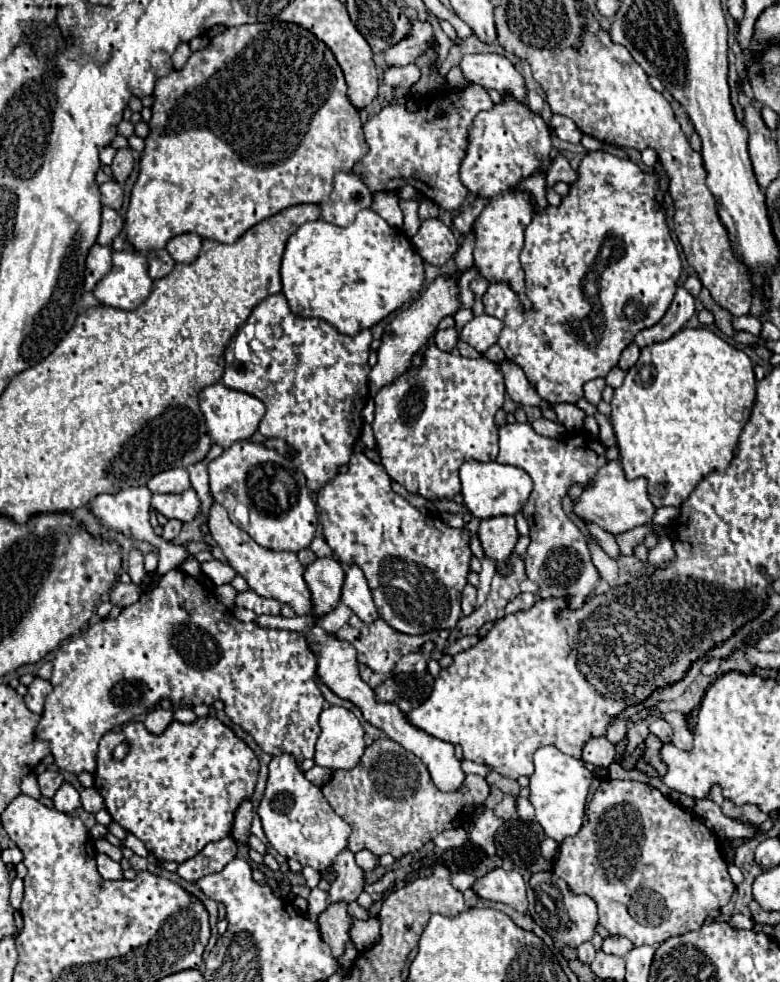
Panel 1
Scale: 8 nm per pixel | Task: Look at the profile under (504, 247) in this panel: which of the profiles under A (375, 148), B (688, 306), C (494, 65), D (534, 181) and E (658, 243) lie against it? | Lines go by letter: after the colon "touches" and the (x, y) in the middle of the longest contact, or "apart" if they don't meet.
A: touches (466, 150)
B: apart
C: touches (514, 98)
D: touches (522, 179)
E: touches (522, 271)

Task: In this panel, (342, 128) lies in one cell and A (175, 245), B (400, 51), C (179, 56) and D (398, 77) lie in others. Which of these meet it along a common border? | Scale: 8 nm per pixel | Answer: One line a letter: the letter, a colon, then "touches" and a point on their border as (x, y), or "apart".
A: touches (183, 233)
B: apart
C: touches (185, 63)
D: apart

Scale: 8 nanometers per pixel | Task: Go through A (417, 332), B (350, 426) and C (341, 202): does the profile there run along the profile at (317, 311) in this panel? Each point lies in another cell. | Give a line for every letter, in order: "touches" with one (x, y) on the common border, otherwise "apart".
A: touches (412, 300)
B: touches (320, 319)
C: touches (341, 225)

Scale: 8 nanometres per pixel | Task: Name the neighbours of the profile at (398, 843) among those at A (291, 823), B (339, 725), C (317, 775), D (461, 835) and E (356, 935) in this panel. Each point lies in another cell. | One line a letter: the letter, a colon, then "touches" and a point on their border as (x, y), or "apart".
A: touches (337, 814)
B: touches (355, 765)
C: touches (328, 780)
D: touches (449, 828)
E: apart

